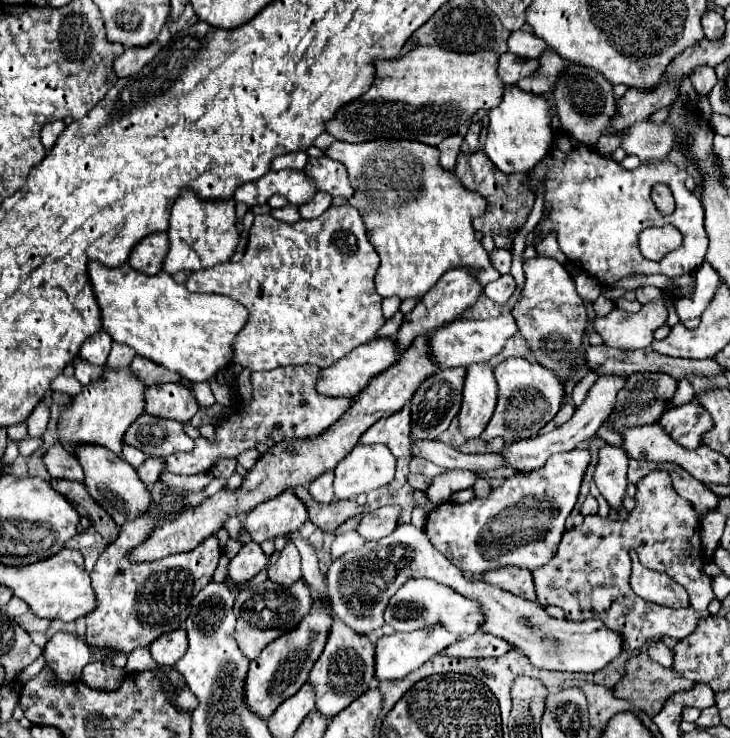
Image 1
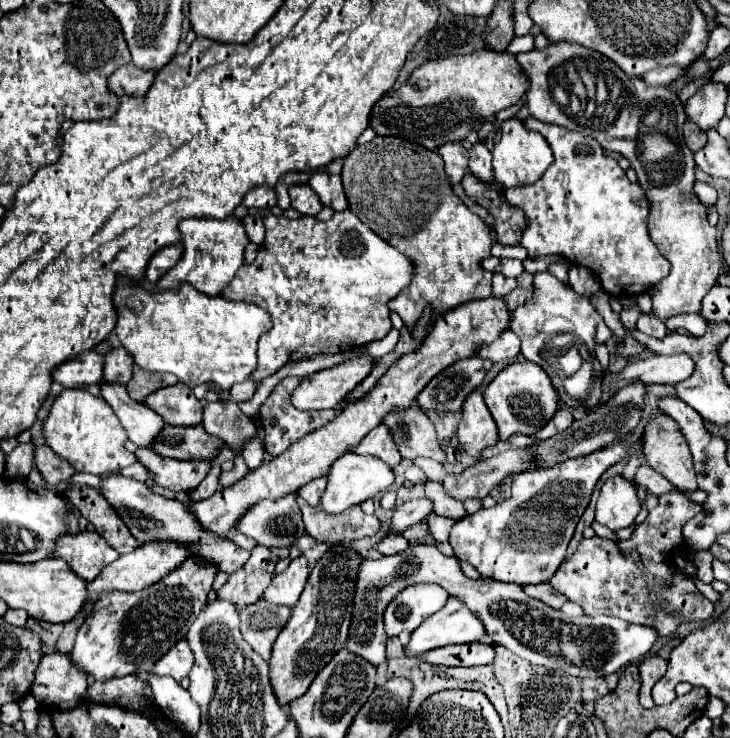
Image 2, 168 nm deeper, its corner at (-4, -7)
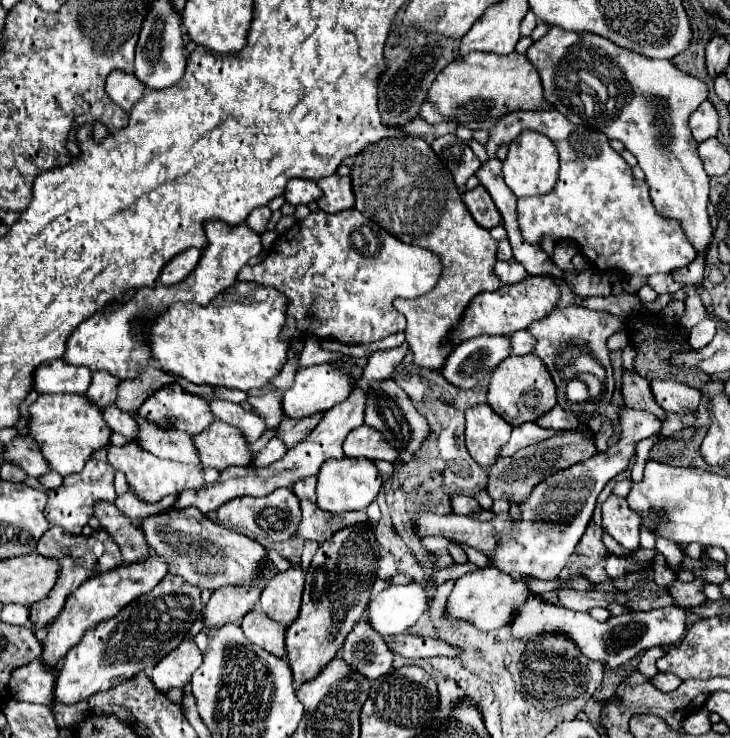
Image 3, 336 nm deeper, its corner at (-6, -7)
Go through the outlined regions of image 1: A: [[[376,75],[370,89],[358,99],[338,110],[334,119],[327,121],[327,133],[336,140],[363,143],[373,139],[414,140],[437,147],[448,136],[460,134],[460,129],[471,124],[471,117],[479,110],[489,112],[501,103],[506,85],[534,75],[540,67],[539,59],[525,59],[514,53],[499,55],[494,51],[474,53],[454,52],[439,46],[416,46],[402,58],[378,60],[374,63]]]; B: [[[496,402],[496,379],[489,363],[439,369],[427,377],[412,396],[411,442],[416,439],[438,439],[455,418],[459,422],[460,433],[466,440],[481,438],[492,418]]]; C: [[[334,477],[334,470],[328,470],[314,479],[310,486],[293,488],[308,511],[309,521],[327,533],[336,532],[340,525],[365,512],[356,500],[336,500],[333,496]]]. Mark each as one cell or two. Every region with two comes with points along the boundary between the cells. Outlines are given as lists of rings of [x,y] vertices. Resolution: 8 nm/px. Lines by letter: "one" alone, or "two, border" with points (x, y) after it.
A: two, border (501, 56), (498, 60), (497, 73), (506, 84)
B: two, border (467, 367), (462, 392), (457, 417)
C: two, border (307, 486), (309, 494), (318, 502), (325, 503), (335, 500)

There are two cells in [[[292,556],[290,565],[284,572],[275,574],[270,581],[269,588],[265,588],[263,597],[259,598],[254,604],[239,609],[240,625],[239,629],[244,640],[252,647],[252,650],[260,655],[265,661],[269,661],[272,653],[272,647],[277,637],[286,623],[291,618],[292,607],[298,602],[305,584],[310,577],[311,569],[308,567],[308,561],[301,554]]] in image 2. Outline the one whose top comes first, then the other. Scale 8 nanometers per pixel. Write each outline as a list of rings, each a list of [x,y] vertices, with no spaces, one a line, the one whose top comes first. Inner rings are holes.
[[[299,553],[296,555],[297,558],[292,556],[288,568],[280,574],[273,575],[269,588],[265,588],[263,598],[269,603],[294,607],[300,599],[311,569],[304,556]]]
[[[263,597],[254,604],[239,609],[239,629],[252,650],[269,661],[272,647],[291,618],[292,607],[271,604]]]

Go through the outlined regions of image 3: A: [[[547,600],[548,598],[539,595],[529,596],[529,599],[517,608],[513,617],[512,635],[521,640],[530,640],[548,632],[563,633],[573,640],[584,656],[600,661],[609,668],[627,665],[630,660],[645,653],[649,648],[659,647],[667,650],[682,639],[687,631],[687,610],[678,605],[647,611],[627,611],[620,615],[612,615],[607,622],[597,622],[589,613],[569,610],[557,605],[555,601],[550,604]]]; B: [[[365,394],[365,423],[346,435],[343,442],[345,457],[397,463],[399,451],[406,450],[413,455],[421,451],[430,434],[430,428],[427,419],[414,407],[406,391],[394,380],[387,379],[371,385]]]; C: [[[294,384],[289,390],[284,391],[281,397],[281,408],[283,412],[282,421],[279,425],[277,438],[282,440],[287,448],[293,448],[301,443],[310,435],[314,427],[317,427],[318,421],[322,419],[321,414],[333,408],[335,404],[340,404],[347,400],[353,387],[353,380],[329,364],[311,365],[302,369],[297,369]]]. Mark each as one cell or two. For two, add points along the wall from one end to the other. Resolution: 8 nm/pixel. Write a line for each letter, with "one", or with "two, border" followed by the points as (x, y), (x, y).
A: one
B: two, border (365, 423), (376, 429), (398, 451)
C: two, border (320, 414), (313, 413), (302, 419), (293, 419), (288, 416), (283, 417)

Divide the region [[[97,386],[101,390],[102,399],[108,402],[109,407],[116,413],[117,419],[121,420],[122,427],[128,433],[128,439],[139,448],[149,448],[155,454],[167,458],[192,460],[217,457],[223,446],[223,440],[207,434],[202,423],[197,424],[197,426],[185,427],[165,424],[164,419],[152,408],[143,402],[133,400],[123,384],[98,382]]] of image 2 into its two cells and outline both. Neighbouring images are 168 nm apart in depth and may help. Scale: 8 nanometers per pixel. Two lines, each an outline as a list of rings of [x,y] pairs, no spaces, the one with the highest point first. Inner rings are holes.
[[[98,382],[97,386],[102,399],[121,420],[128,439],[139,448],[151,447],[165,427],[164,419],[143,402],[133,400],[123,384]]]
[[[202,423],[185,427],[165,424],[149,450],[167,458],[192,460],[217,457],[222,446],[223,440],[207,434]]]

